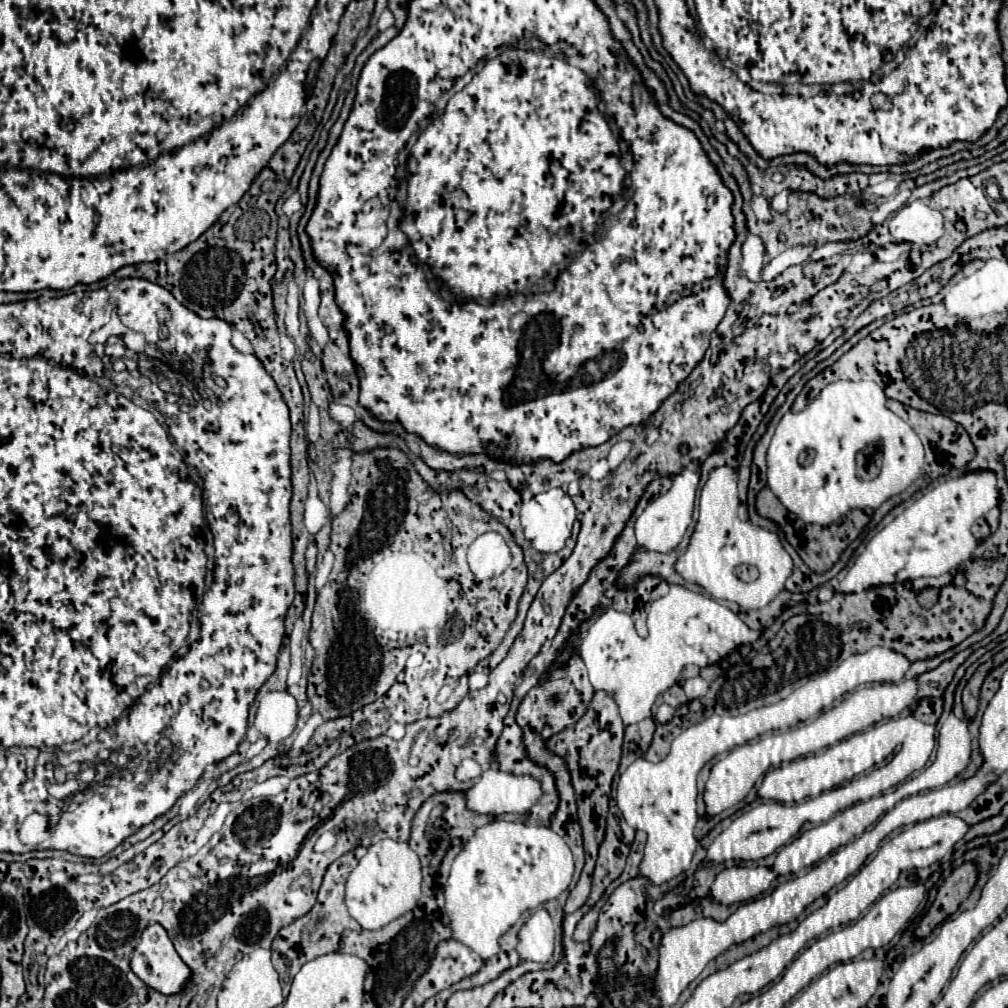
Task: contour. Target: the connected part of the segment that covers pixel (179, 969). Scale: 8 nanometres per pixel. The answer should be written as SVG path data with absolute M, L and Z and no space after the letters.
M152 923L148 925L148 929L144 929L142 937L140 937L140 943L138 947L134 949L132 953L132 961L130 961L130 969L152 989L160 991L160 993L166 993L166 995L172 995L172 993L178 993L184 983L190 979L190 969L184 965L184 961L178 957L172 941L168 939L166 931L162 925L158 923Z

